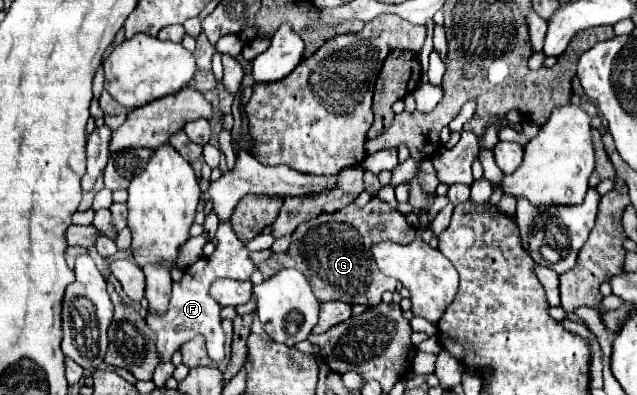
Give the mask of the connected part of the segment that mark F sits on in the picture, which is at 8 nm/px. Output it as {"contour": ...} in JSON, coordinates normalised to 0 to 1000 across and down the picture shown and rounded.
{"contour":[[[359,557],[344,562],[341,597],[344,608],[338,638],[328,653],[316,653],[306,668],[300,668],[287,704],[272,719],[272,749],[265,765],[265,780],[259,795],[231,795],[231,820],[243,846],[243,876],[253,916],[268,916],[272,891],[278,891],[294,861],[306,856],[309,846],[319,846],[325,861],[328,906],[338,916],[353,911],[353,846],[347,835],[347,805],[344,805],[344,765],[328,744],[328,729],[344,704],[363,704],[363,709],[391,709],[400,673],[391,663],[391,638],[385,633],[381,613],[372,603],[366,572]]]}

